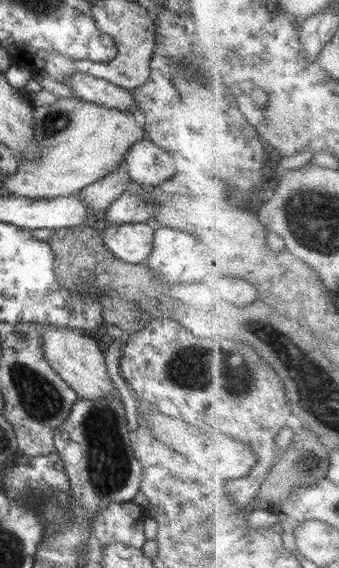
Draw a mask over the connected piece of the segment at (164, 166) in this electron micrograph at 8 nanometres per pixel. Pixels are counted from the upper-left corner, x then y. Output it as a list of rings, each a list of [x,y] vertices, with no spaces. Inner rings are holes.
[[[148,137],[132,144],[124,165],[130,178],[146,186],[159,186],[176,173],[174,157]]]

